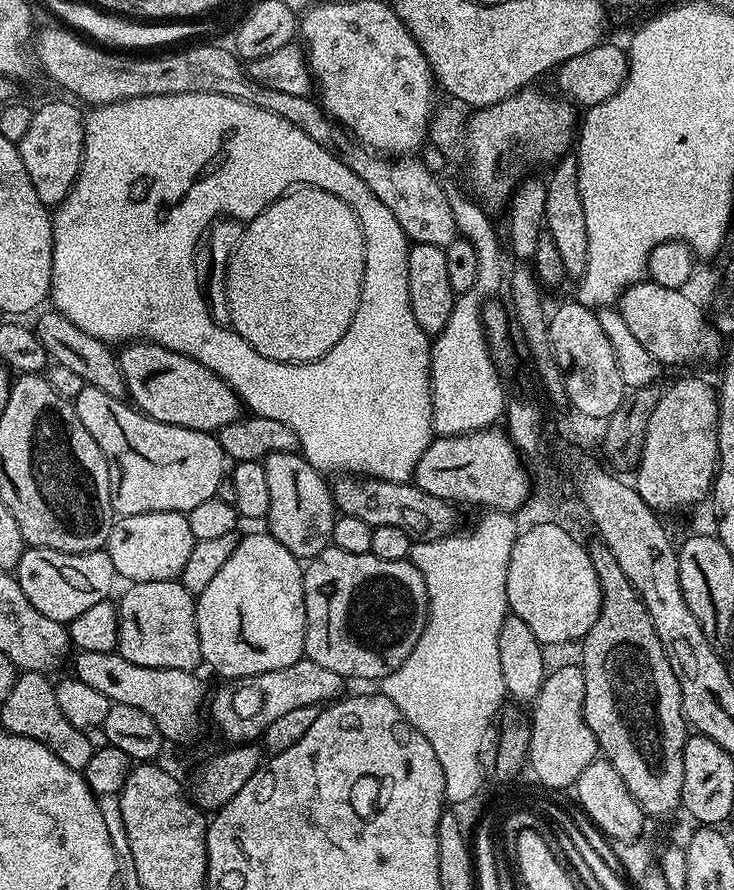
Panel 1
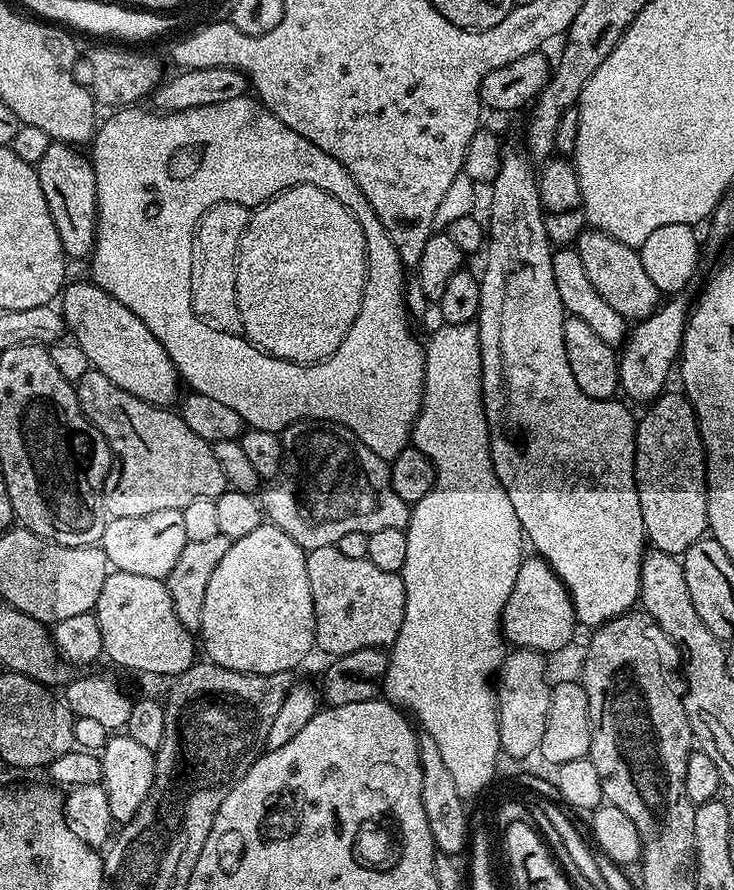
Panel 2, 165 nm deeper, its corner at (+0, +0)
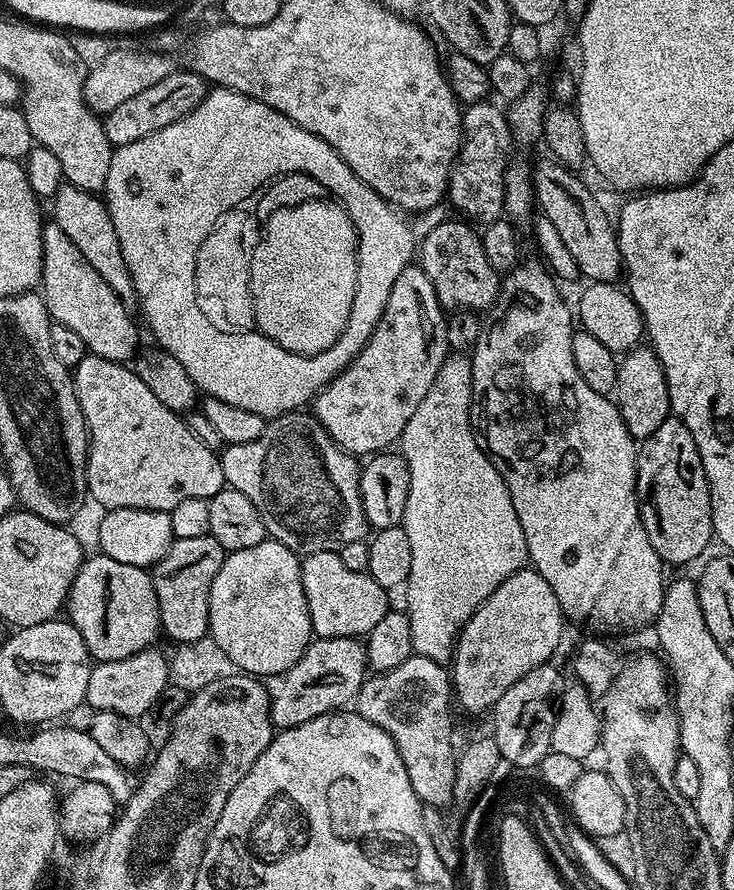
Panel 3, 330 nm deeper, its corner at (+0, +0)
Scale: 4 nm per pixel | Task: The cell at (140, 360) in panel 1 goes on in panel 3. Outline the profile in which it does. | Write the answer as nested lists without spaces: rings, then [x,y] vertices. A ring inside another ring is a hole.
[[[54,222],[45,223],[44,226],[39,287],[48,315],[55,323],[75,330],[82,337],[82,342],[86,342],[91,355],[117,362],[128,362],[135,357],[140,332],[132,321],[133,313],[118,298],[118,294],[110,290],[102,274],[98,274],[98,270],[86,262],[78,246],[74,246],[74,242],[70,242],[70,238],[66,238],[66,233]]]

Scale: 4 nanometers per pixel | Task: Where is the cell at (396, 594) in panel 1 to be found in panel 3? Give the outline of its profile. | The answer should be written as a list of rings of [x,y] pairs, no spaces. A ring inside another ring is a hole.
[[[319,552],[303,557],[300,569],[312,630],[319,639],[367,637],[368,632],[378,626],[382,614],[390,611],[389,593],[367,572],[350,570],[337,553]]]

